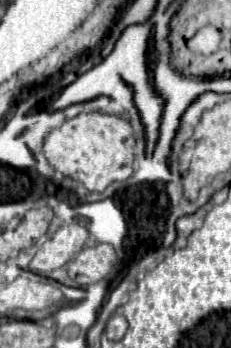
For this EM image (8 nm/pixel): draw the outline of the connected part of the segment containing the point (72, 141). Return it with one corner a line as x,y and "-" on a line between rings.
78,114
54,128
44,140
44,156
48,164
90,192
104,192
116,180
126,180
132,174
132,152
134,138
132,128
126,120
110,114

